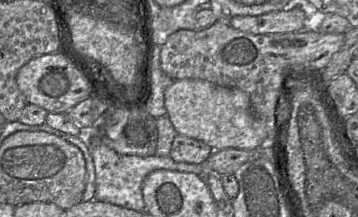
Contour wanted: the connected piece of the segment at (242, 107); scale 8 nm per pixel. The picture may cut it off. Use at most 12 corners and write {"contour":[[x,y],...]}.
{"contour":[[174,80],[164,104],[178,134],[213,148],[269,145],[249,96]]}

